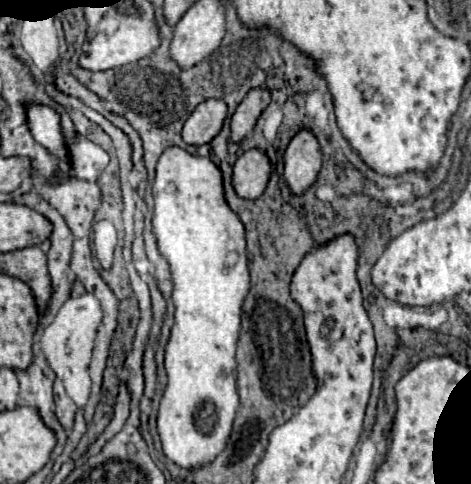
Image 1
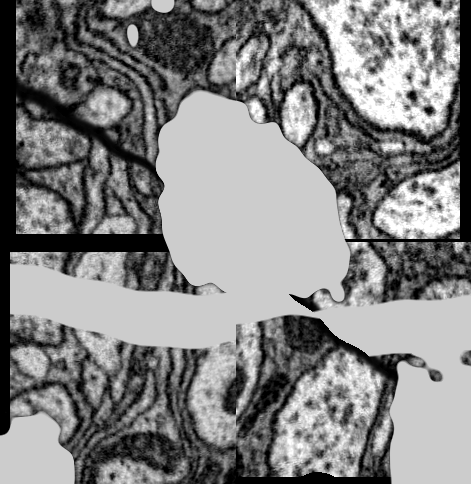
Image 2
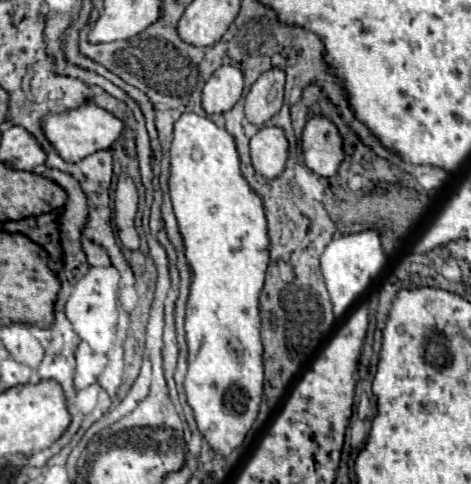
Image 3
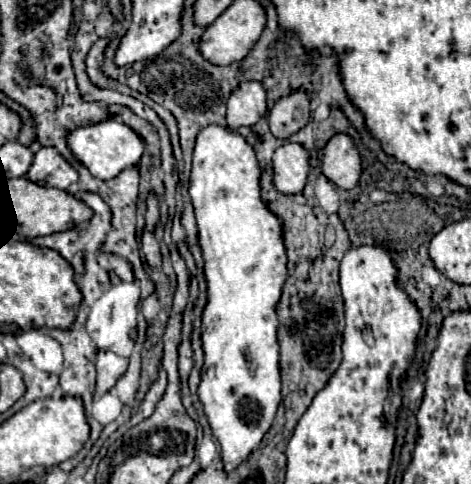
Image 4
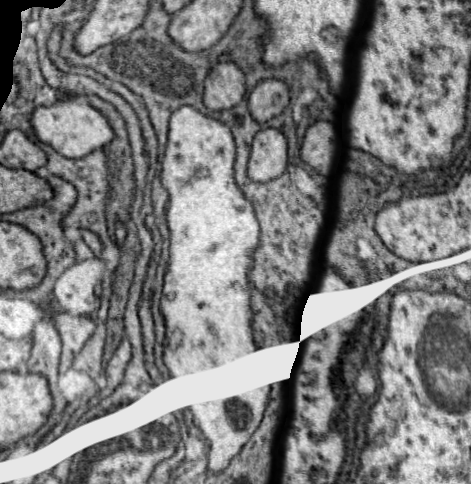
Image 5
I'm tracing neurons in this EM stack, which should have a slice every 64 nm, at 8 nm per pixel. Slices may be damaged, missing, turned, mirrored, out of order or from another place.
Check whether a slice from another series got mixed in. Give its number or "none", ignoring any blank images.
none

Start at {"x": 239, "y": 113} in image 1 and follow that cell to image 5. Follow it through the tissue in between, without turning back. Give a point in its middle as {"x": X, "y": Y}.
{"x": 271, "y": 97}

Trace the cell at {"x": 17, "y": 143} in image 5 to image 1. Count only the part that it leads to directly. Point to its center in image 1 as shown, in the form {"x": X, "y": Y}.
{"x": 3, "y": 179}

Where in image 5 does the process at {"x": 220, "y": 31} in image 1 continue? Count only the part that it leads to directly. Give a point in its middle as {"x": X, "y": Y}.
{"x": 202, "y": 24}

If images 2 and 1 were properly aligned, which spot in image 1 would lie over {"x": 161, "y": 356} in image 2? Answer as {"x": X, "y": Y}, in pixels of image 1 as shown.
{"x": 128, "y": 373}

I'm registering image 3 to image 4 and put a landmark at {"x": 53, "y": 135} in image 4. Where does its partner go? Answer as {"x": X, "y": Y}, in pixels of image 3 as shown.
{"x": 20, "y": 120}

